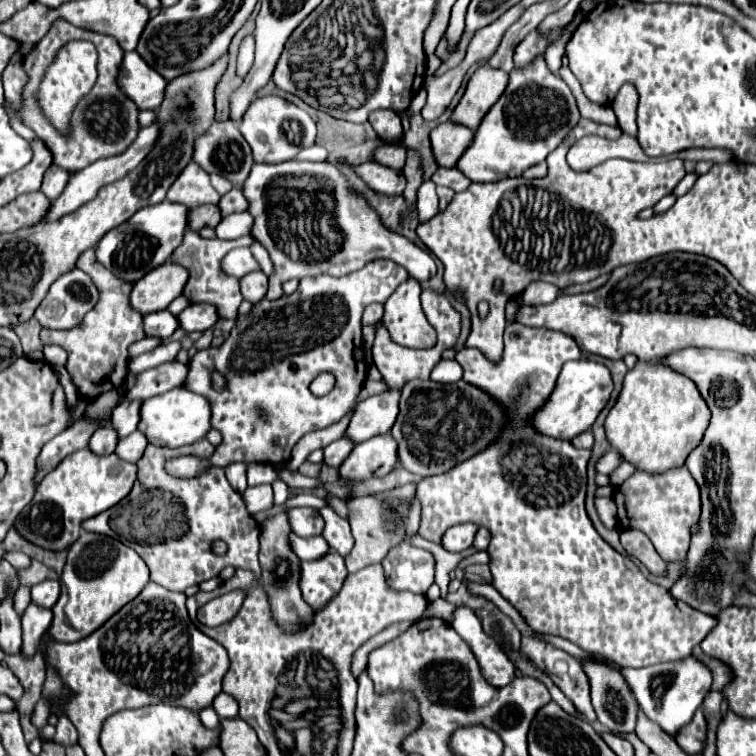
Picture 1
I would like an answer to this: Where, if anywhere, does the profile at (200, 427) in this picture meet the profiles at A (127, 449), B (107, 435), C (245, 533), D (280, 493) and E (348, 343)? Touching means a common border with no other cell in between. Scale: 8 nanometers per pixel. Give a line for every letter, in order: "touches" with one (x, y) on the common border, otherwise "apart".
A: touches (144, 435)
B: apart
C: touches (176, 447)
D: apart
E: touches (205, 398)

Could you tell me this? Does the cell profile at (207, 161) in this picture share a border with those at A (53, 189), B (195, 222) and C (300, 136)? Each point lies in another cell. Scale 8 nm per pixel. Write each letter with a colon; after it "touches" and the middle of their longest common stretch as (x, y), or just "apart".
A: apart
B: apart
C: touches (247, 144)

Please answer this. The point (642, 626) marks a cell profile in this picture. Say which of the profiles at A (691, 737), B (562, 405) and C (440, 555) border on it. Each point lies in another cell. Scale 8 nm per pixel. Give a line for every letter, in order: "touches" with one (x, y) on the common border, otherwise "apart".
A: apart
B: touches (543, 403)
C: touches (427, 539)

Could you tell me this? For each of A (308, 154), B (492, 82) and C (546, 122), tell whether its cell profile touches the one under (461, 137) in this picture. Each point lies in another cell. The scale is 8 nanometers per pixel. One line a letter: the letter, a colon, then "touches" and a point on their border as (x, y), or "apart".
A: apart
B: touches (462, 125)
C: touches (466, 148)

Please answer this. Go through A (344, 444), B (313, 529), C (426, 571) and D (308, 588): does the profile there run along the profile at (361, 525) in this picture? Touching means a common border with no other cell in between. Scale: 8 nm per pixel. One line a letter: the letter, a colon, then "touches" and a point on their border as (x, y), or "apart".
A: apart
B: apart
C: touches (390, 549)
D: touches (345, 566)

